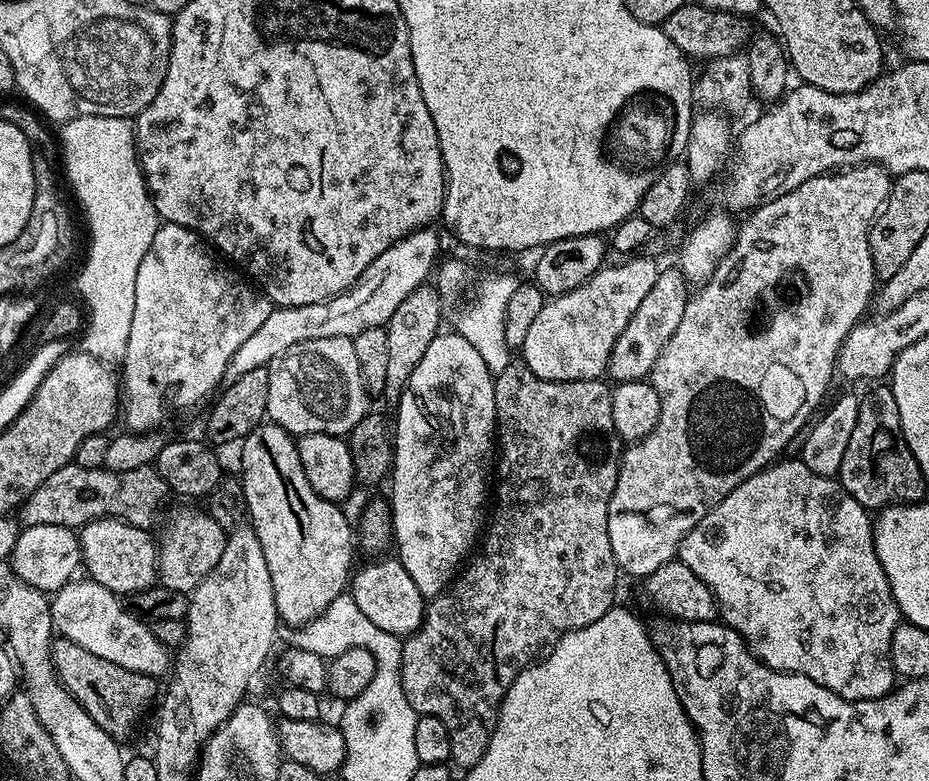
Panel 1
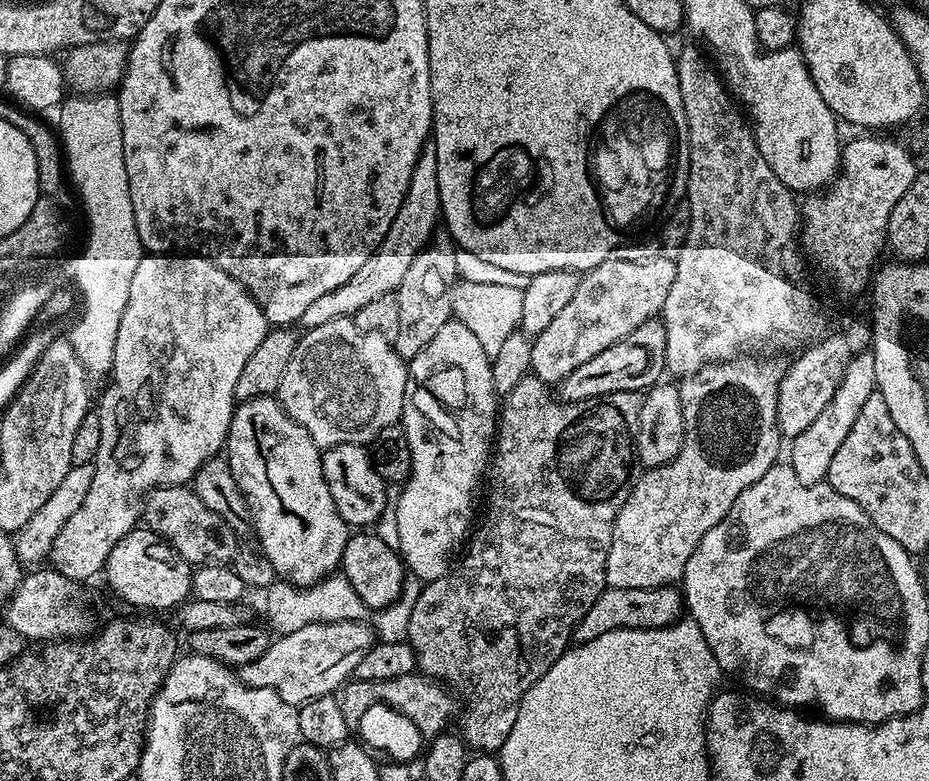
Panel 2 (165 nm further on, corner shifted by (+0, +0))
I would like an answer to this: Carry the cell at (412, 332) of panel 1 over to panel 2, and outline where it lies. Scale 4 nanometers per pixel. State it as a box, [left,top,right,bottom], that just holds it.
[391,231,458,362]

